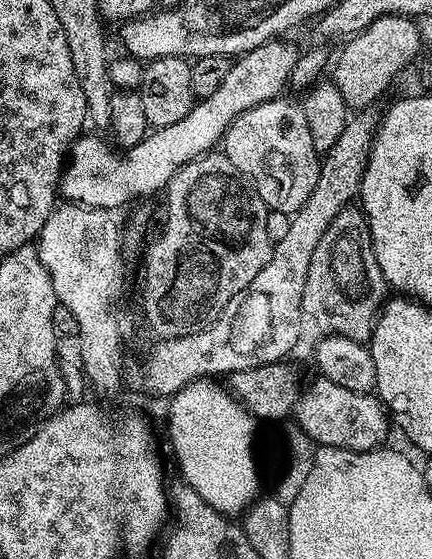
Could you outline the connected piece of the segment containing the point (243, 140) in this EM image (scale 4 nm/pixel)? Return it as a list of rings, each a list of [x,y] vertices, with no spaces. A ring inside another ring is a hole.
[[[287,99],[270,100],[245,110],[223,135],[221,151],[250,180],[270,211],[294,214],[317,186],[321,153],[313,146],[302,103]]]

